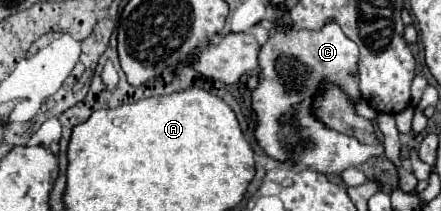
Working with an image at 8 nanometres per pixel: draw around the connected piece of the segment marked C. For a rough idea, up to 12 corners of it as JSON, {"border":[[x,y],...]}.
{"border":[[330,21],[280,27],[252,91],[258,145],[338,175],[382,145],[310,113],[322,81],[360,99],[358,45]]}

